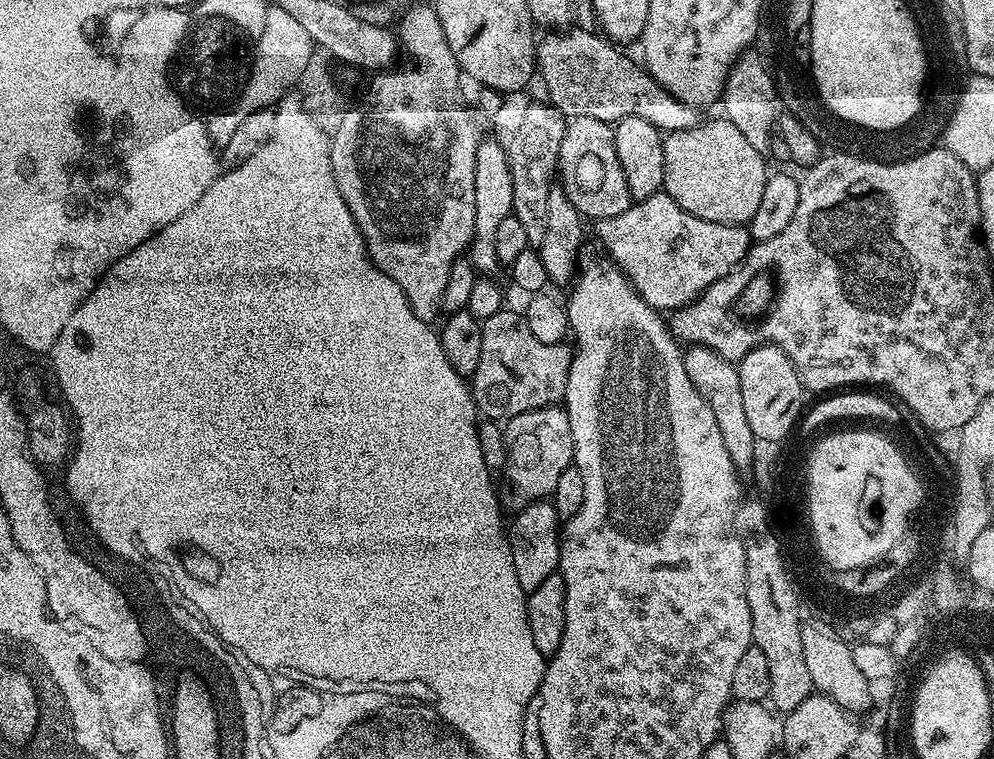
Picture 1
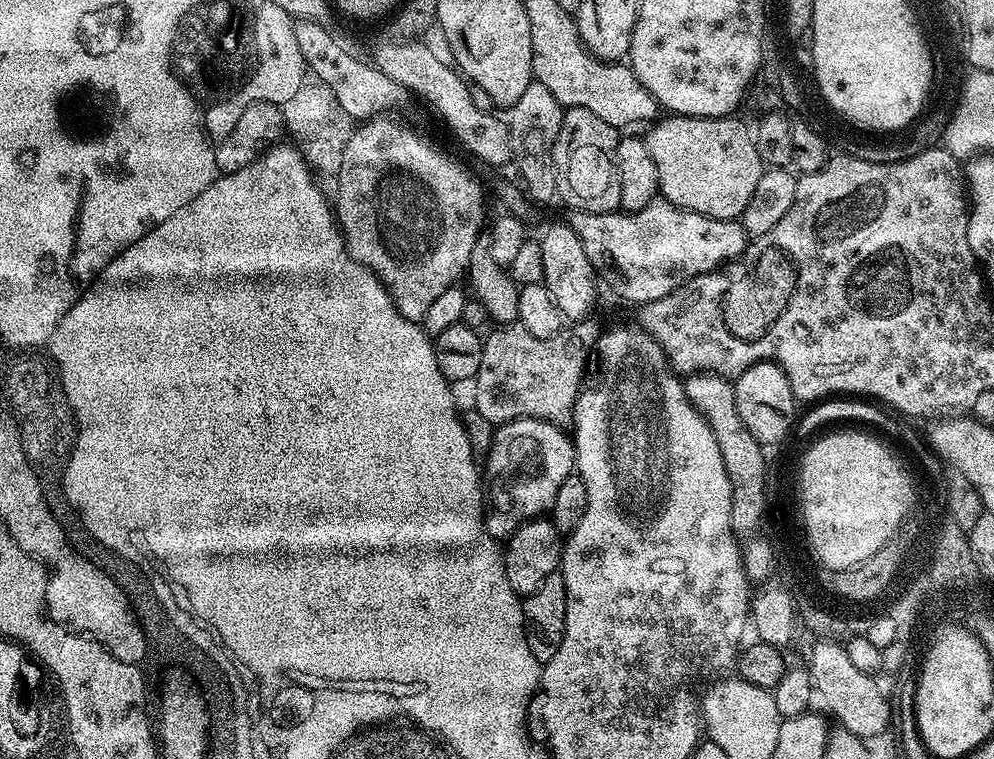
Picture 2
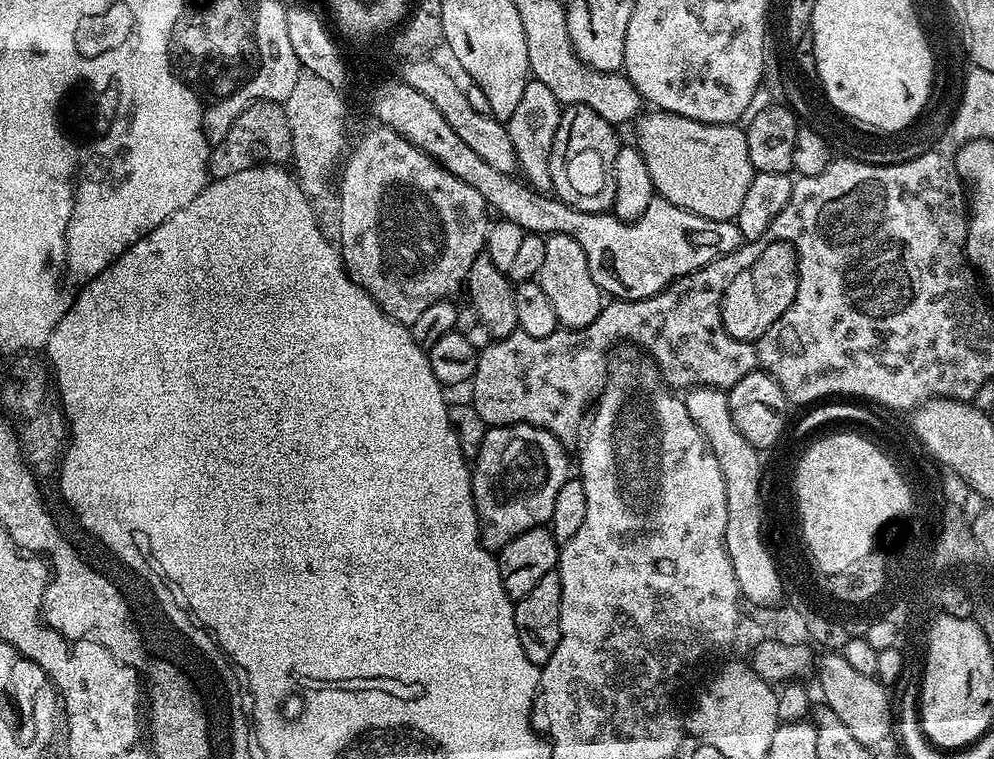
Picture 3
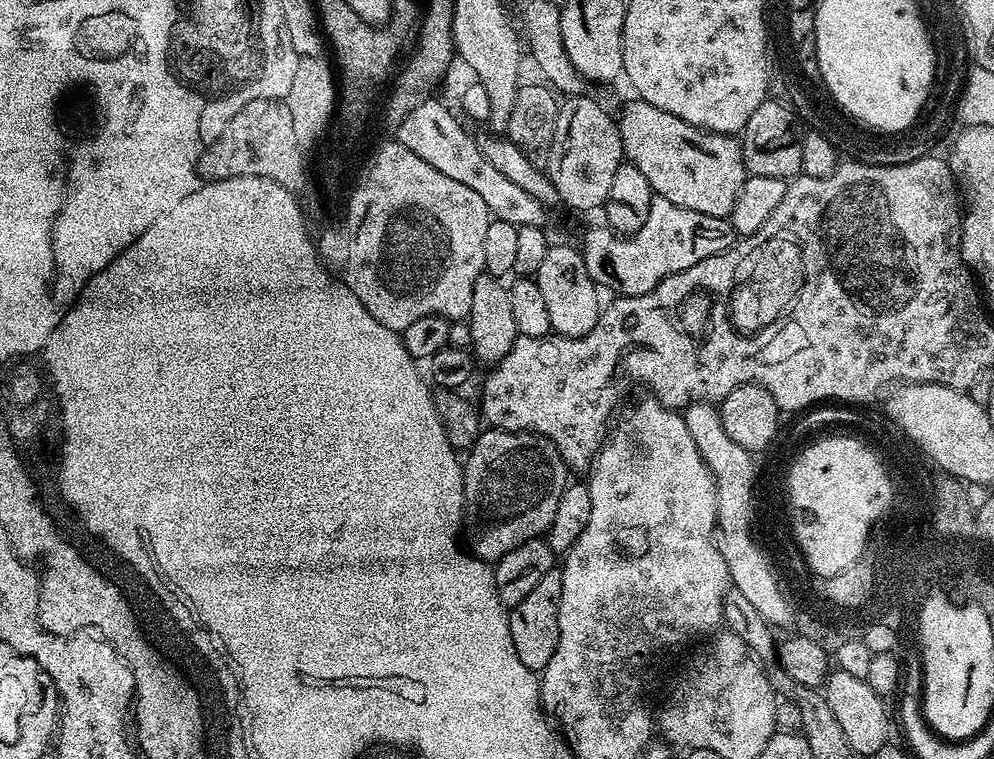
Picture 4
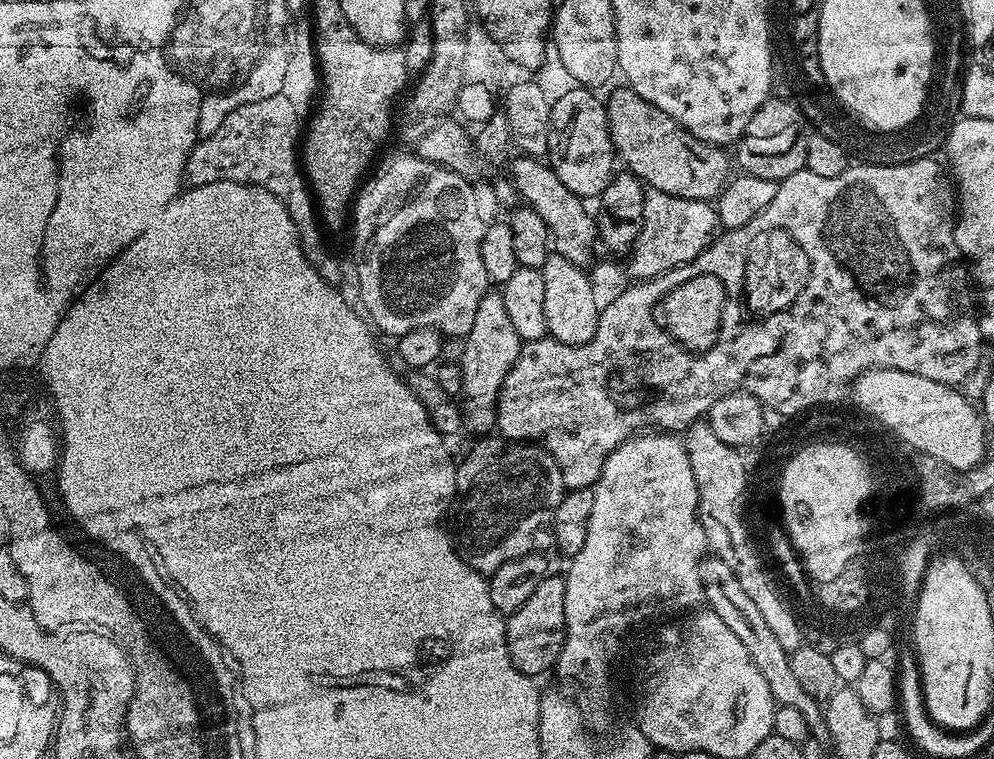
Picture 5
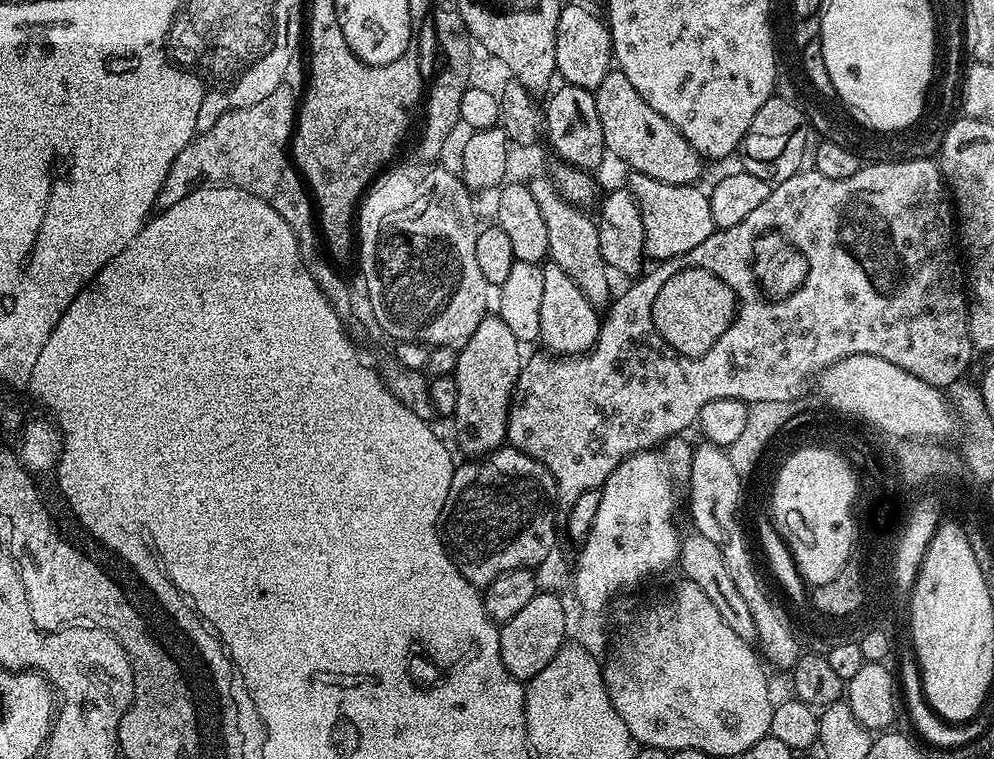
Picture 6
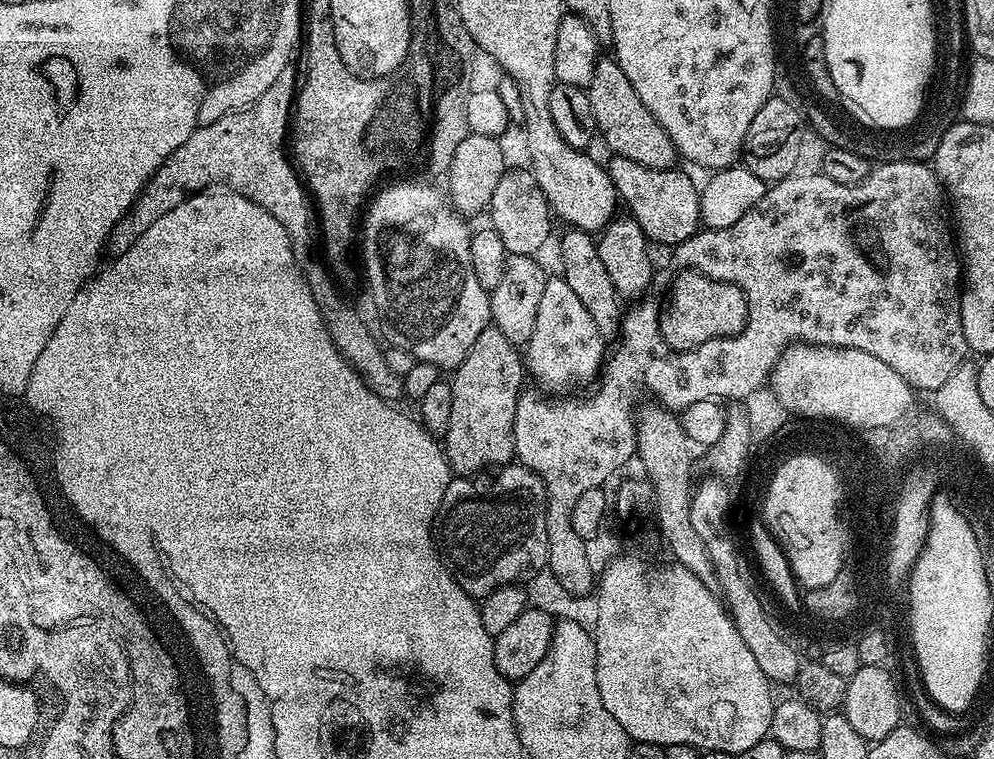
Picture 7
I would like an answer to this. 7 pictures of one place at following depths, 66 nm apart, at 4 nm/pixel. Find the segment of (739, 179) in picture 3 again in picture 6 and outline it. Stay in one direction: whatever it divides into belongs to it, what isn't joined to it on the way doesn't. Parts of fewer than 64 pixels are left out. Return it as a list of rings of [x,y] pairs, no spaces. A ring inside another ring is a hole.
[[[613,70],[602,78],[602,86],[594,89],[596,105],[598,106],[598,119],[602,121],[602,138],[604,147],[612,152],[625,164],[632,168],[633,173],[641,172],[646,178],[654,178],[657,184],[683,184],[692,186],[703,170],[705,161],[700,153],[690,146],[690,142],[638,90],[634,90],[630,78],[619,70]]]

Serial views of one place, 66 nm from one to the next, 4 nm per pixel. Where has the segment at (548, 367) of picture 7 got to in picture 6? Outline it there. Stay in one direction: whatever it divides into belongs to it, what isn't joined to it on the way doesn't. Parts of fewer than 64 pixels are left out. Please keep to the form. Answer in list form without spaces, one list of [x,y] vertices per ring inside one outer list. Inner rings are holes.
[[[548,262],[543,265],[544,285],[542,286],[542,318],[540,319],[539,343],[545,344],[549,353],[558,356],[581,356],[596,344],[602,323],[597,305],[591,304],[574,286],[574,278],[558,265]]]

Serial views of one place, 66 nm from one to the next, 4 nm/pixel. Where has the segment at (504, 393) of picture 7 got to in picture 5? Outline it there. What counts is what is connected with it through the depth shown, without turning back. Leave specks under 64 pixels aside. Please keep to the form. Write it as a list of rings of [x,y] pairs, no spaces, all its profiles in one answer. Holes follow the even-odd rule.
[[[489,290],[478,302],[478,314],[474,314],[474,326],[470,326],[466,342],[466,354],[460,359],[460,369],[464,375],[464,391],[462,393],[462,411],[464,428],[467,431],[488,434],[496,426],[496,403],[500,401],[502,382],[506,382],[506,374],[514,366],[520,353],[521,338],[518,330],[514,330],[510,317],[506,314],[506,302],[499,291]]]

